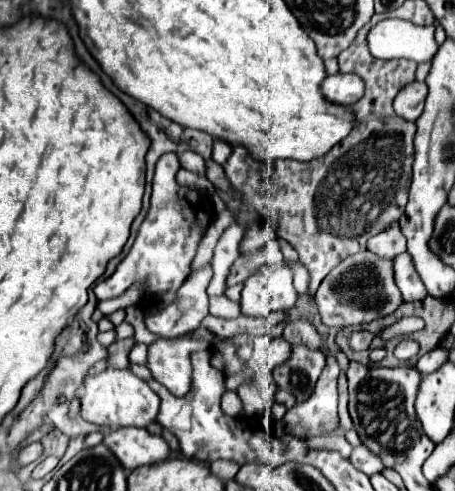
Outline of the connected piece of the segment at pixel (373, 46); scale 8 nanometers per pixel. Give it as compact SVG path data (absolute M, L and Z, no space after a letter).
M384 19L368 33L370 53L378 59L430 61L438 51L434 25L414 25L404 19Z

